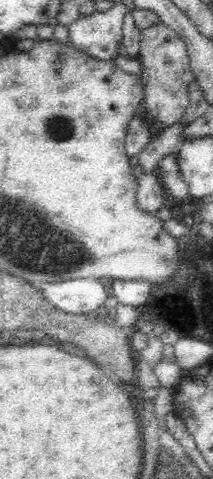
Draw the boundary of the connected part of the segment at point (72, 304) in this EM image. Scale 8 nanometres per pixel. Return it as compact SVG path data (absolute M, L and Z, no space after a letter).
M94 278L42 282L36 288L50 304L69 314L90 314L103 305L109 294L109 288Z

